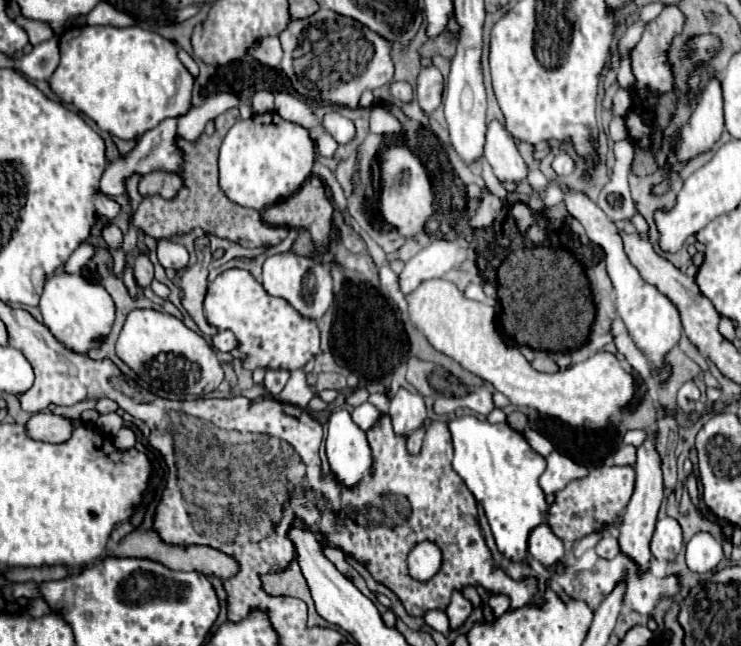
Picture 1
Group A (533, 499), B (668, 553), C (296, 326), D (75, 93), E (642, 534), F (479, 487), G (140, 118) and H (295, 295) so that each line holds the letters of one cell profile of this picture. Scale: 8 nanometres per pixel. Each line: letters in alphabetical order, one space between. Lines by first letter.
A F
B
C
D G
E
H

